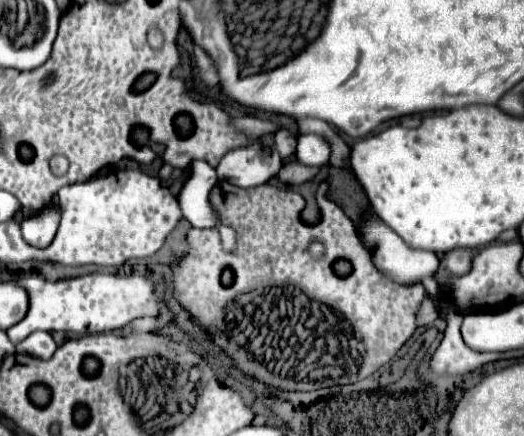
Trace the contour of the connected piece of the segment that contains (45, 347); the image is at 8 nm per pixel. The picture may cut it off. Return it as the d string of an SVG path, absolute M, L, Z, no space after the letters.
M35 331L17 345L17 353L27 353L27 355L33 355L39 359L49 359L55 353L55 349L57 349L57 345L55 345L53 337L45 331Z

